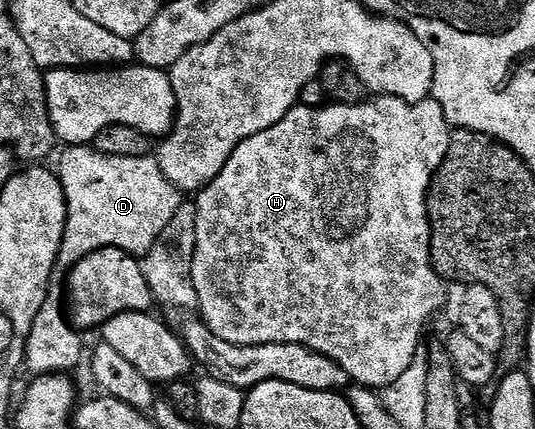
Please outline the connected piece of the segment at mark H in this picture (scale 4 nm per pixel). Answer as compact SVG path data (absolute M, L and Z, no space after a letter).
M375 95L366 101L359 102L358 105L324 103L318 107L312 107L300 103L289 111L289 115L285 115L285 119L281 119L281 123L277 123L273 127L269 127L265 131L261 131L257 135L242 141L225 163L225 167L221 167L217 179L213 179L206 187L199 190L193 201L197 209L197 245L193 253L191 278L199 300L198 316L213 331L213 335L217 335L217 339L225 339L225 343L233 343L234 345L304 345L329 359L333 359L333 363L337 363L343 368L348 378L356 385L382 391L389 383L397 383L398 377L409 368L409 363L413 363L416 351L421 348L422 341L419 340L423 337L423 324L435 312L439 313L444 308L444 301L447 295L445 282L437 275L434 267L431 266L431 225L427 222L427 189L431 186L431 176L439 170L445 155L449 151L452 128L453 126L447 122L447 116L439 101L428 99L409 102L403 98Z

